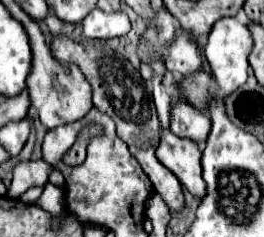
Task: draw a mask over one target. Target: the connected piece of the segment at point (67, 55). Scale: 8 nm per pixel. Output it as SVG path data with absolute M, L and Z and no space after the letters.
M56 35L50 41L50 49L56 61L62 61L62 65L76 63L82 69L82 73L86 75L94 91L94 97L92 97L94 107L112 117L112 121L116 123L118 137L128 145L130 153L138 159L140 167L150 177L154 191L164 199L170 213L178 215L184 209L182 185L154 155L158 147L158 139L160 139L160 121L158 121L158 113L152 101L152 93L148 91L146 81L142 79L140 71L128 59L114 53L106 45L106 41L96 41L92 45L92 43L78 43L66 35Z

